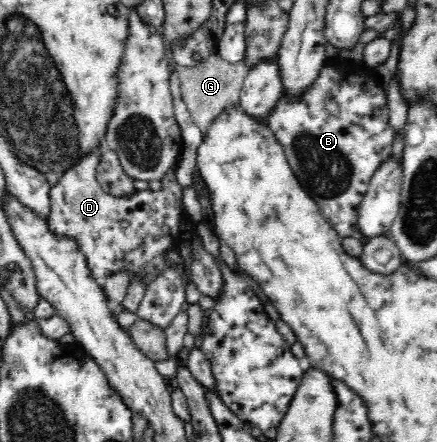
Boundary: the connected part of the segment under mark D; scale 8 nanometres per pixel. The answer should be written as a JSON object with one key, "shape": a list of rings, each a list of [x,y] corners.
{"shape":[[[99,141],[67,172],[59,175],[59,183],[50,190],[50,228],[59,236],[79,240],[92,276],[98,281],[102,282],[119,271],[135,275],[141,269],[151,281],[163,269],[176,267],[166,259],[165,253],[182,242],[182,188],[176,181],[177,162],[169,167],[169,172],[161,180],[161,191],[136,191],[129,196],[117,197],[107,194],[96,179],[96,167],[104,149],[105,142]]]}

